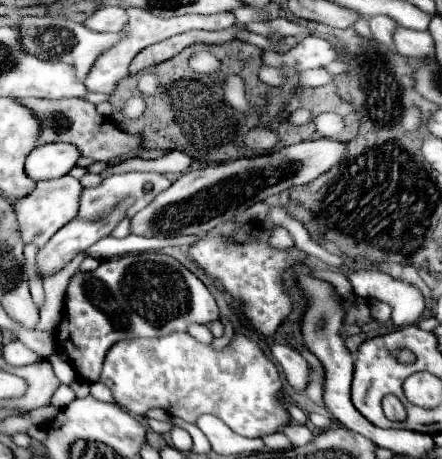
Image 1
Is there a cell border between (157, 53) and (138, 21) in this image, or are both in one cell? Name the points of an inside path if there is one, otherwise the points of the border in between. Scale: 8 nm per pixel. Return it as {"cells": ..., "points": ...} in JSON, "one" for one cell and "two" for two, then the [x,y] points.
{"cells":"two","points":[[130,75],[129,68],[133,58],[141,50],[157,44],[157,42],[168,40],[171,36],[194,29],[221,31],[232,27]]}

